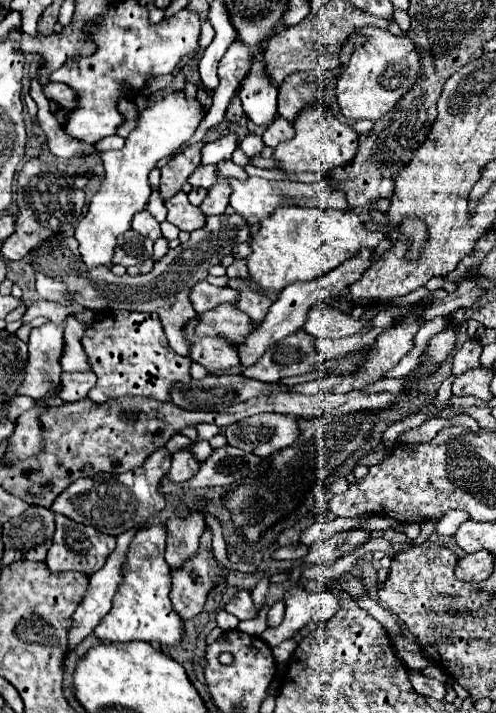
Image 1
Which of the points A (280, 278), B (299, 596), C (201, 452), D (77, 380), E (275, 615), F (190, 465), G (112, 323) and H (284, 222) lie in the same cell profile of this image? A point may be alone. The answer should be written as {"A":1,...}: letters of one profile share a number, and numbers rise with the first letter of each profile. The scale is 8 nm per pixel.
{"A":1,"B":2,"C":3,"D":4,"E":5,"F":6,"G":7,"H":1}

